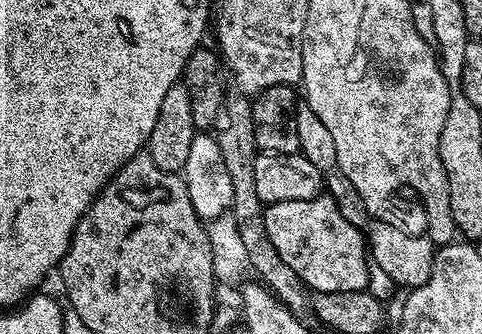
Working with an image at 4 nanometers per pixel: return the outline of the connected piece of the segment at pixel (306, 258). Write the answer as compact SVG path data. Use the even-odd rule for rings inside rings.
M319 195L307 201L281 201L265 206L265 210L264 227L268 227L272 247L276 247L280 259L300 275L307 290L331 293L367 288L372 266L367 238L359 226L352 226L340 215L329 195Z

